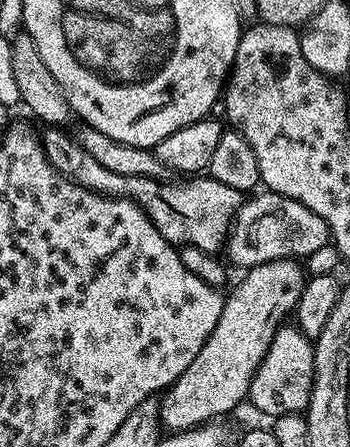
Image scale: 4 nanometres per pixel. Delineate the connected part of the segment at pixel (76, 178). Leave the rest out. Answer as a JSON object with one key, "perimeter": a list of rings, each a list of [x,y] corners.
{"perimeter":[[[60,129],[45,130],[42,138],[42,150],[45,159],[51,163],[55,171],[66,175],[71,183],[94,191],[98,195],[109,195],[111,199],[129,199],[148,215],[158,233],[173,245],[197,247],[203,251],[219,252],[228,228],[235,218],[238,206],[238,193],[230,189],[230,185],[222,185],[222,181],[211,177],[192,177],[189,183],[164,183],[144,177],[122,177],[118,173],[110,173],[110,169],[98,165],[90,153]]]}

